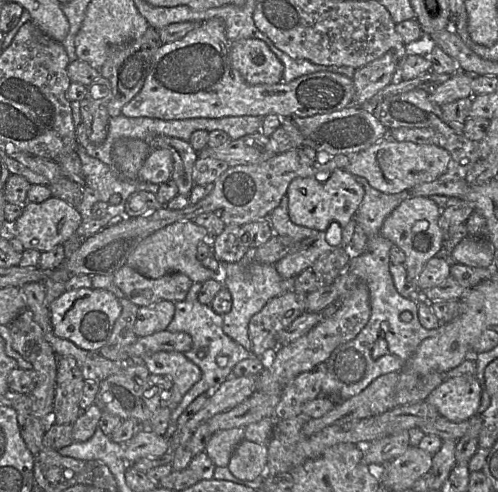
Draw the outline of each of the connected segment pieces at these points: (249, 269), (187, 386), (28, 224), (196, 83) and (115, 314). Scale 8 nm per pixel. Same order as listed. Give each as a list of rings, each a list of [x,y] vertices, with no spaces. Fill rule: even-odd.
[[[250,251],[236,263],[221,263],[213,254],[205,258],[201,264],[215,272],[221,272],[221,281],[232,296],[232,308],[223,315],[223,330],[227,336],[242,345],[248,351],[252,350],[249,338],[249,322],[251,318],[262,310],[267,302],[285,292],[292,290],[295,278],[282,278],[276,270],[275,264],[257,263]]]
[[[156,352],[141,362],[147,366],[151,374],[167,375],[172,378],[173,387],[169,394],[166,394],[164,402],[170,405],[178,405],[202,376],[201,369],[180,352]]]
[[[53,196],[42,203],[27,202],[24,204],[21,216],[15,221],[17,235],[9,242],[19,251],[34,249],[40,252],[48,252],[57,245],[64,244],[75,235],[81,221],[81,215],[76,208]]]
[[[220,18],[201,22],[182,39],[162,44],[155,53],[150,71],[140,92],[121,109],[128,118],[157,118],[182,120],[191,118],[224,118],[269,114],[280,117],[310,117],[340,111],[353,105],[355,87],[352,78],[332,72],[315,72],[303,75],[291,82],[274,85],[250,85],[231,63],[232,44],[226,37],[225,22]]]
[[[94,287],[65,291],[49,305],[49,309],[56,336],[67,339],[82,349],[97,352],[108,342],[122,312],[120,301],[112,292]]]

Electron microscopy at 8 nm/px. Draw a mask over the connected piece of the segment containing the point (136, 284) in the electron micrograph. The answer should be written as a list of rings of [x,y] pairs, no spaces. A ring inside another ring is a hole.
[[[127,264],[113,274],[114,284],[125,297],[138,307],[150,306],[159,301],[185,300],[193,281],[186,275],[174,272],[159,279],[150,279]]]

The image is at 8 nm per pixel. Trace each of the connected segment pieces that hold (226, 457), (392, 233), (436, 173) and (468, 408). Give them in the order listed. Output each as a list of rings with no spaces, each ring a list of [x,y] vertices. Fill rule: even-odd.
[[[244,427],[220,430],[212,434],[205,452],[216,467],[228,467],[232,454],[244,439]]]
[[[411,197],[394,209],[382,225],[381,234],[405,253],[408,278],[415,284],[426,263],[437,256],[443,247],[443,233],[438,224],[441,212],[442,209],[430,198]]]
[[[390,138],[352,155],[345,170],[364,178],[372,187],[386,194],[396,194],[432,182],[446,172],[451,162],[450,153],[440,146],[398,142]]]
[[[461,374],[443,381],[426,398],[441,416],[453,422],[479,414],[481,387],[474,375]]]

